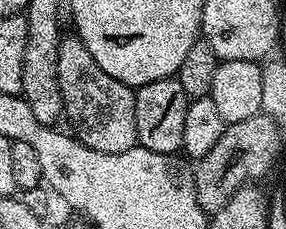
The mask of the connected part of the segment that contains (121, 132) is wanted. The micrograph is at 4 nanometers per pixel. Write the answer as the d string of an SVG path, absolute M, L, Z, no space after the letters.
M61 37L58 48L58 88L62 88L64 114L72 121L71 129L82 144L107 154L126 152L138 145L138 124L134 116L136 90L122 84L122 80L114 80L110 72L102 72L94 56L86 52L86 44L82 44L78 37Z

